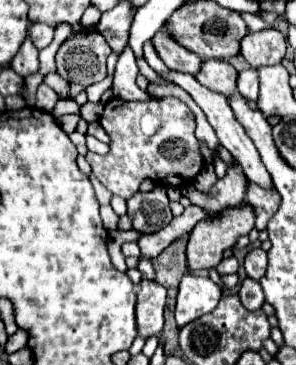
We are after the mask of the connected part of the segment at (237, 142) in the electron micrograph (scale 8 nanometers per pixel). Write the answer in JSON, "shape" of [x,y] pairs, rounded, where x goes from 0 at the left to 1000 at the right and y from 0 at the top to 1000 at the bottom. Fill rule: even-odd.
{"shape":[[[571,197],[571,203],[544,208],[544,214],[551,214],[551,219],[564,219],[564,225],[578,225],[578,230],[611,236],[611,241],[618,241],[618,247],[625,247],[625,252],[632,252],[652,274],[659,274],[659,285],[666,285],[666,290],[693,307],[693,318],[699,318],[706,340],[720,345],[720,356],[726,356],[726,367],[733,367],[733,378],[740,378],[747,400],[760,400],[760,405],[787,422],[787,433],[814,449],[814,460],[821,460],[821,471],[828,471],[828,482],[834,482],[834,493],[841,493],[841,499],[861,499],[861,504],[875,504],[882,515],[916,515],[916,510],[922,510],[922,493],[916,493],[916,482],[909,482],[902,460],[889,455],[889,444],[882,444],[882,427],[875,427],[868,405],[855,400],[855,389],[848,389],[848,378],[834,373],[828,351],[814,351],[814,340],[794,329],[787,301],[774,296],[767,268],[760,268],[753,258],[733,258],[733,252],[720,252],[720,247],[706,247],[706,241],[679,236],[666,219],[652,219],[652,208],[645,208],[645,203]]]}

